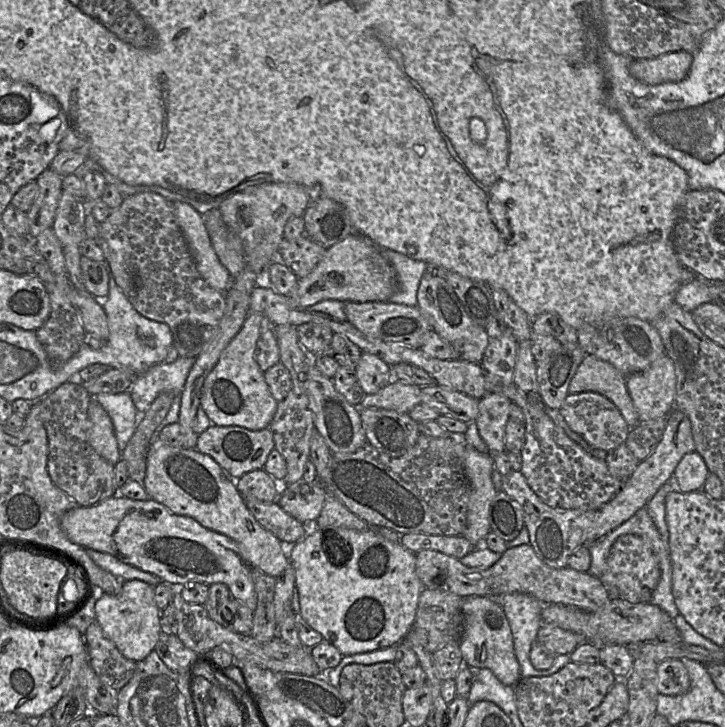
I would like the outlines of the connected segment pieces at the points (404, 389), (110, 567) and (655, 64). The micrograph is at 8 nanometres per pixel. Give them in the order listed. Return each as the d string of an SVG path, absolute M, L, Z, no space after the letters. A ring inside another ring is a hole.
M392 379L384 388L375 394L365 394L359 408L376 407L408 413L416 405L421 404L421 387Z
M86 549L86 551L96 565L120 579L138 579L152 585L153 587L157 586L162 581L159 577L149 572L145 572L133 565L122 562L115 556L108 553L99 552L92 549Z
M685 51L671 52L651 59L634 59L630 74L650 85L683 80L691 67L693 55Z

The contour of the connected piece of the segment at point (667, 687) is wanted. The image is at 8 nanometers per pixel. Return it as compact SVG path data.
M680 659L664 660L657 665L657 689L667 696L681 695L688 691L690 678Z

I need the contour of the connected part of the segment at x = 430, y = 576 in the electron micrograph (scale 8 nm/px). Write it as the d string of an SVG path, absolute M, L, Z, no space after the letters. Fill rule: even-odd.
M529 543L507 548L501 554L500 559L488 569L468 567L462 564L459 559L436 550L423 549L415 553L415 555L416 573L425 588L448 591L463 598L472 596L501 597L507 593L519 592L532 595L544 605L561 604L590 612L600 609L610 599L598 578L592 576L589 572L578 572L568 567L549 567L536 555Z

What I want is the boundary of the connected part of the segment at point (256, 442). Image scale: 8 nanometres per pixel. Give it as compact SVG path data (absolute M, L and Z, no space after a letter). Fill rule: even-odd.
M212 424L199 435L195 449L210 456L231 479L239 479L248 472L264 468L268 455L275 449L275 444L268 428L251 431L240 426Z

